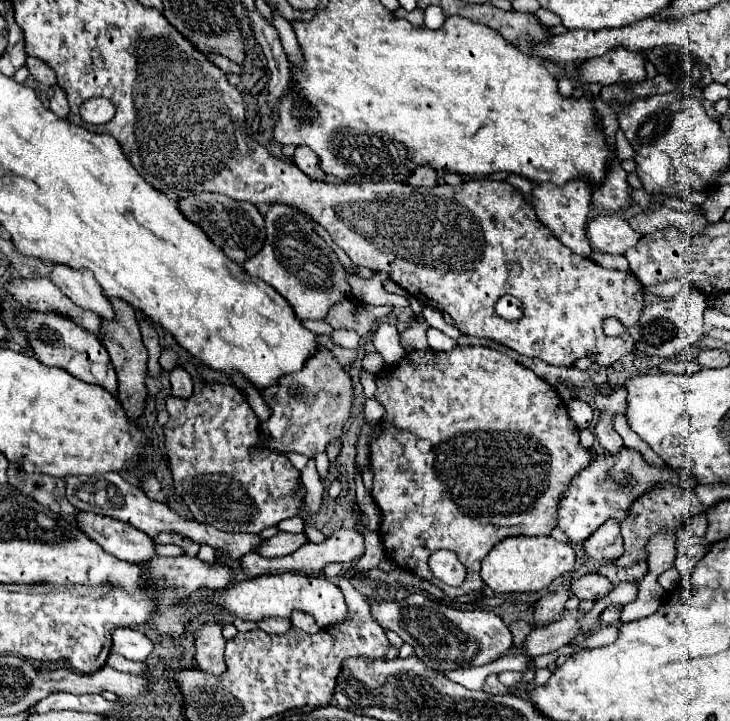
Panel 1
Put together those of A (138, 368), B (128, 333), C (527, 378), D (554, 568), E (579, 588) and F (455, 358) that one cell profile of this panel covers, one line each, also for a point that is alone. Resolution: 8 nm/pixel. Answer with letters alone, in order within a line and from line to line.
A B
C F
D
E

